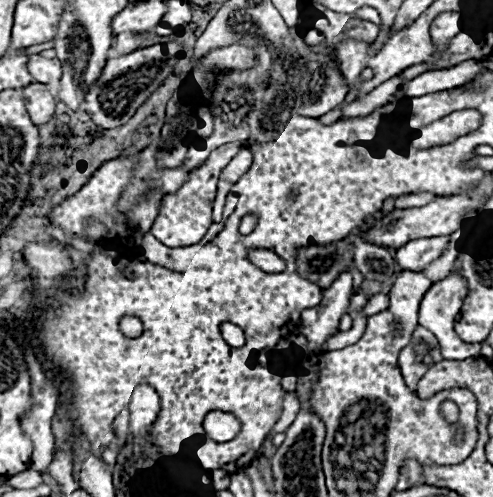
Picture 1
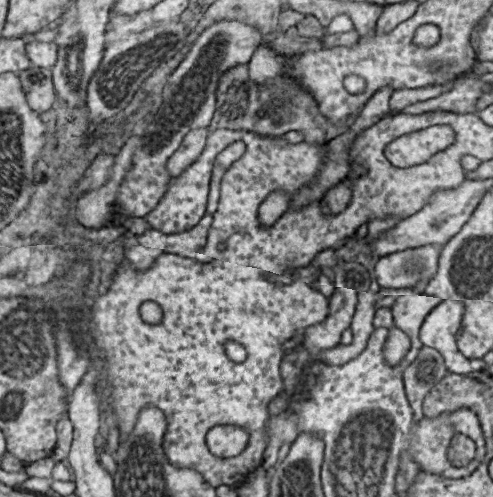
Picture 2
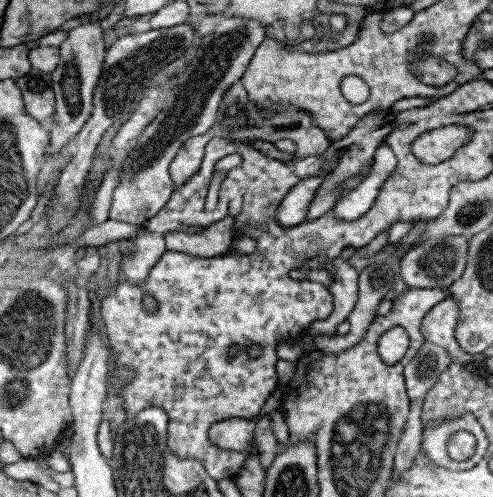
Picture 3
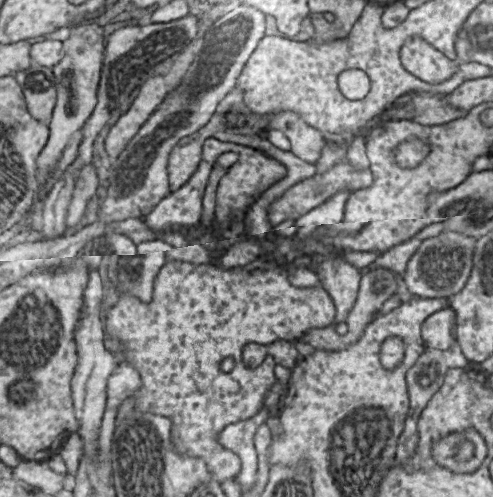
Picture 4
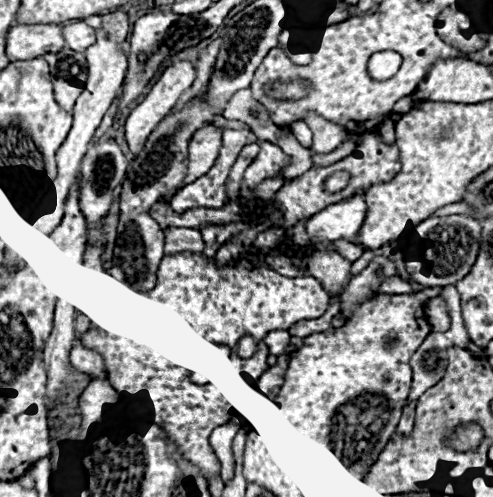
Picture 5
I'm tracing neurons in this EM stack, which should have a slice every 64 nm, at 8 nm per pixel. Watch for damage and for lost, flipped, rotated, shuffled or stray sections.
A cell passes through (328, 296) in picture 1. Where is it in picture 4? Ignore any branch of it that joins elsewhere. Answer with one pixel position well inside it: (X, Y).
(342, 281)

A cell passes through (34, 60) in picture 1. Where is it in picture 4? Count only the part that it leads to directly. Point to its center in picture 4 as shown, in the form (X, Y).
(49, 53)

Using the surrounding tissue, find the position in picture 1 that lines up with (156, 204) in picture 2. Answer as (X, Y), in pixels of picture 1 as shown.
(159, 219)

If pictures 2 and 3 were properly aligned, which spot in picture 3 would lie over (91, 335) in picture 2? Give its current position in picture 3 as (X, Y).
(92, 329)

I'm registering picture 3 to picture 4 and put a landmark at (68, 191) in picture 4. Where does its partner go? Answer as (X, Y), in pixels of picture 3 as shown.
(69, 195)

